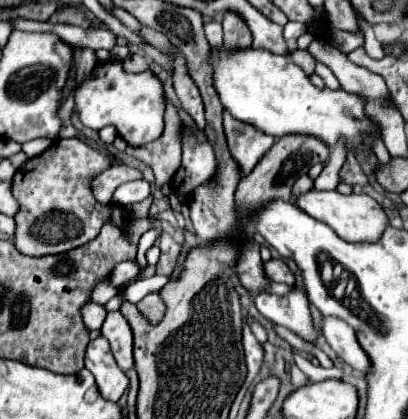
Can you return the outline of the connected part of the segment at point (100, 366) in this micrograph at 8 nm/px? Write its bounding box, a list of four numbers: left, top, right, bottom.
[85,336,129,402]

